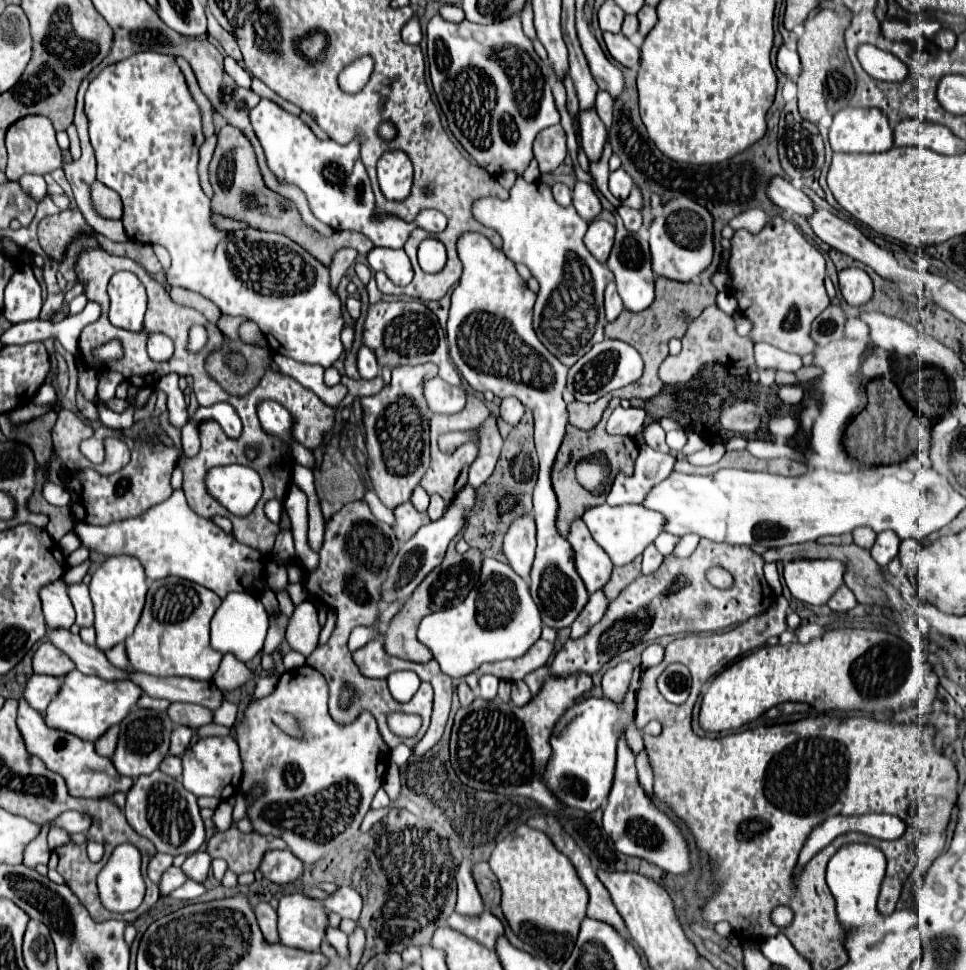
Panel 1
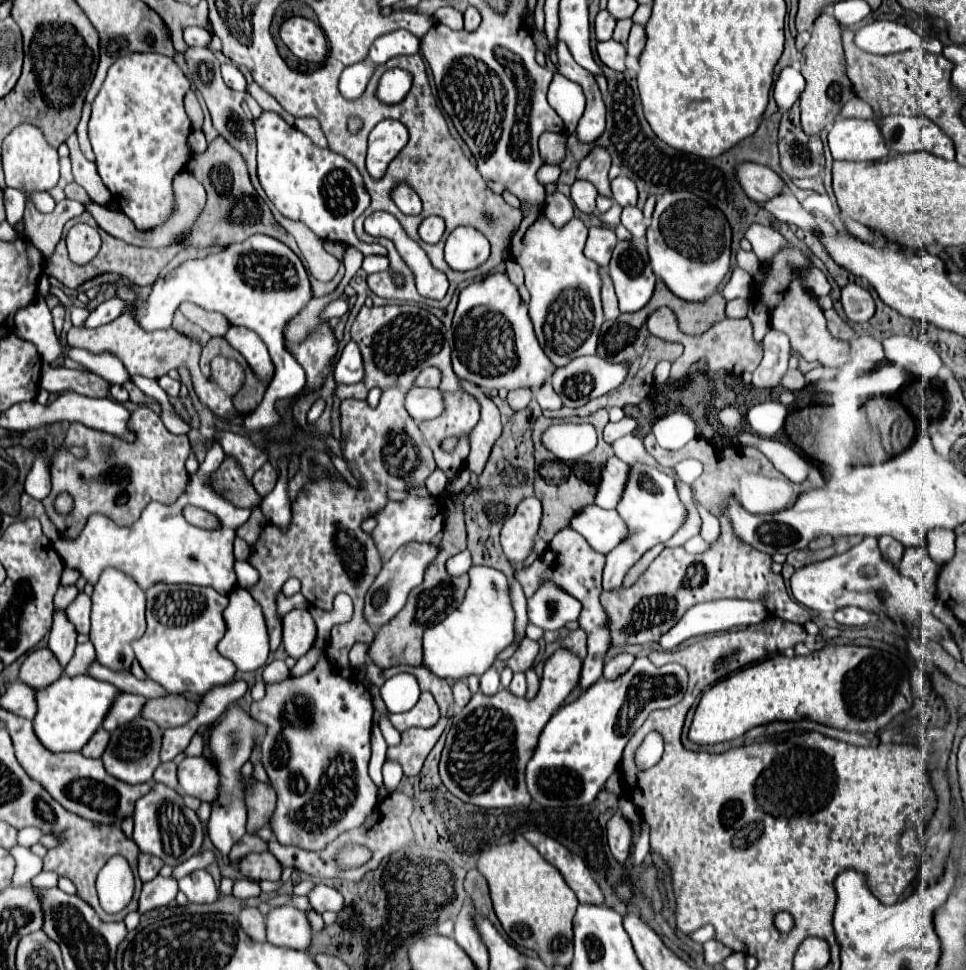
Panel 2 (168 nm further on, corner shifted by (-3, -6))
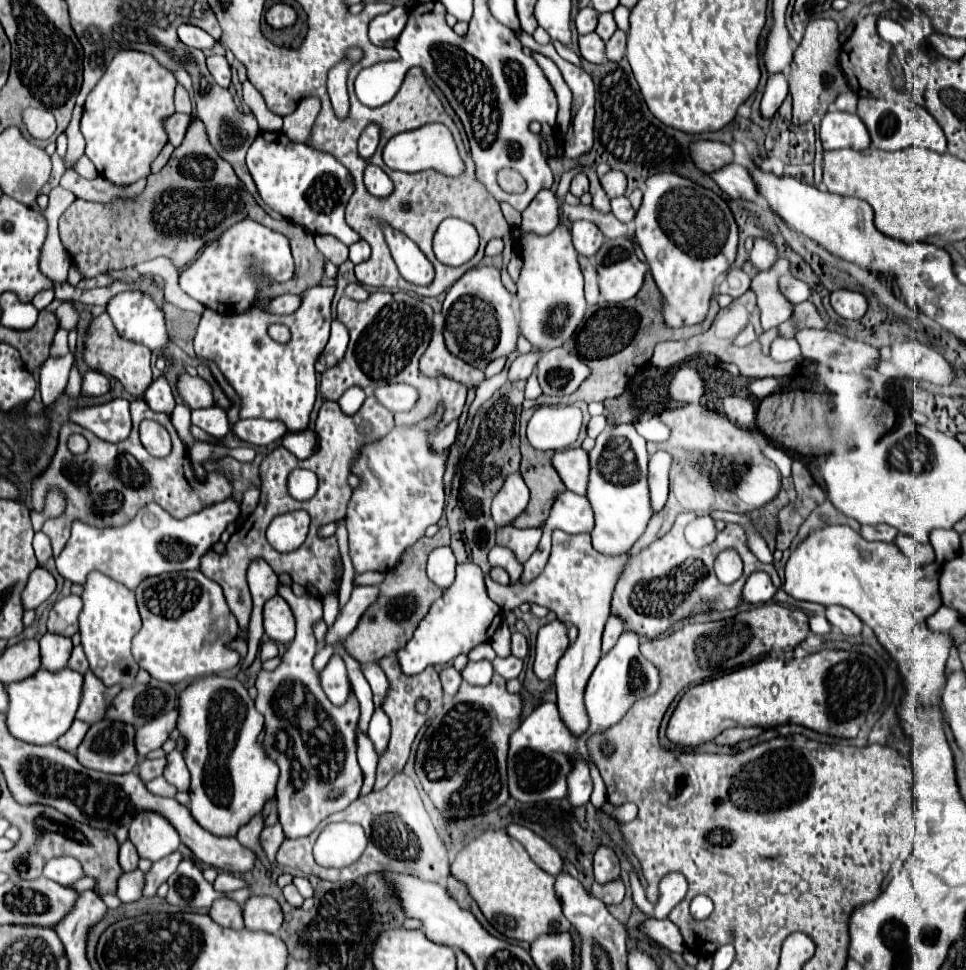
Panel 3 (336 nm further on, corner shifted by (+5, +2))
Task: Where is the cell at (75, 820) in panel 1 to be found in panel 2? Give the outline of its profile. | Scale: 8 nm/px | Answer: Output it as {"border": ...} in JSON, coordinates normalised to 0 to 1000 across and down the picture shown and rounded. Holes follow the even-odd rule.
{"border":[[[24,854],[18,858],[18,868],[20,872],[26,872],[26,874],[38,870],[40,864],[42,864],[42,858],[38,854]]]}

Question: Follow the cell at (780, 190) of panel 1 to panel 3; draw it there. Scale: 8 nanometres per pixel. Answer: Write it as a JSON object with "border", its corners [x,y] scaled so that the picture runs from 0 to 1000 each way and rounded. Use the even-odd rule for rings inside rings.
{"border":[[[722,144],[715,151],[719,169],[730,177],[740,177],[748,173],[748,169],[759,167],[759,153],[746,146],[734,146],[734,144]]]}

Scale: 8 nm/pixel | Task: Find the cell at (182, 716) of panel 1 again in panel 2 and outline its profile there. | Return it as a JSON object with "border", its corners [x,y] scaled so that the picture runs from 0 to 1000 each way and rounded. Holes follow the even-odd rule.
{"border":[[[173,715],[165,720],[154,720],[148,726],[146,740],[158,742],[165,751],[181,751],[194,746],[198,738],[204,734],[204,726],[200,722],[194,722],[189,715]]]}

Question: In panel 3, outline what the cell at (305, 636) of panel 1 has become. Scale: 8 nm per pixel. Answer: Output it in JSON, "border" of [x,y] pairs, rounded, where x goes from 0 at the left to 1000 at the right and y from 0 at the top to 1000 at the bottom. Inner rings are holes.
{"border":[[[283,614],[272,627],[272,647],[283,662],[301,662],[305,656],[305,635],[291,614]]]}

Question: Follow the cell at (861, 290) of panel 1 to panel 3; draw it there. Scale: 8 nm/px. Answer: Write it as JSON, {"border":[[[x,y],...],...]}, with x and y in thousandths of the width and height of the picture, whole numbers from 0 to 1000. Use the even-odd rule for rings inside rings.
{"border":[[[875,297],[860,301],[860,315],[875,330],[889,330],[898,322],[895,305],[891,301],[883,301]]]}

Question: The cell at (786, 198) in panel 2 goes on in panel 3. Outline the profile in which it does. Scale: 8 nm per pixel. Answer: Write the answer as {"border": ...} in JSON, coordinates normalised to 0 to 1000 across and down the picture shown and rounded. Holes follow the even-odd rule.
{"border":[[[755,169],[751,173],[746,173],[744,177],[738,177],[736,184],[744,190],[744,194],[748,198],[753,198],[757,204],[765,204],[765,206],[775,206],[775,208],[784,208],[786,202],[786,194],[782,194],[782,186],[775,177],[775,173],[765,171],[765,169]]]}

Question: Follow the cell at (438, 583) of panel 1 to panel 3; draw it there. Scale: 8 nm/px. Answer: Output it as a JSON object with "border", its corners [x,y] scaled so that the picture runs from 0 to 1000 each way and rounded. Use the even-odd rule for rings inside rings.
{"border":[[[463,542],[454,544],[454,548],[448,555],[438,553],[428,563],[423,563],[413,575],[413,581],[401,590],[396,602],[392,604],[394,606],[392,619],[376,633],[372,645],[357,660],[359,672],[372,685],[376,687],[386,685],[396,676],[409,674],[413,672],[413,668],[417,668],[417,664],[421,664],[421,660],[425,660],[432,643],[444,631],[446,623],[461,610],[457,604],[452,604],[442,596],[442,590],[440,590],[442,573],[446,571],[446,567],[454,563],[465,563],[465,559],[467,559],[467,546]]]}

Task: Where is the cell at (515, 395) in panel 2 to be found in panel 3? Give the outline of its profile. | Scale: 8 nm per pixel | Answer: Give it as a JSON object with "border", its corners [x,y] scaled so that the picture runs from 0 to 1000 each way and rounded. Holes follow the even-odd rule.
{"border":[[[552,361],[550,365],[537,365],[527,377],[527,394],[535,394],[535,392],[548,390],[548,386],[552,384],[556,371],[558,371],[558,363],[556,361]]]}

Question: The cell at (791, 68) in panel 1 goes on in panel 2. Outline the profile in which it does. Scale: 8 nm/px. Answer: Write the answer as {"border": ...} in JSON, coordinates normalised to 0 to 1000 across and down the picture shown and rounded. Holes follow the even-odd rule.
{"border":[[[811,70],[800,91],[800,101],[806,113],[817,113],[823,107],[823,103],[829,99],[831,91],[833,91],[833,80],[829,78],[829,74],[821,70]]]}

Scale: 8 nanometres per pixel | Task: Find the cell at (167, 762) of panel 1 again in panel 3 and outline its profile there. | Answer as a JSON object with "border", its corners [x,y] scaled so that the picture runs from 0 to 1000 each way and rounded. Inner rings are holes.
{"border":[[[150,781],[146,788],[144,788],[144,800],[148,806],[154,806],[163,800],[169,798],[169,792],[171,792],[171,781]]]}

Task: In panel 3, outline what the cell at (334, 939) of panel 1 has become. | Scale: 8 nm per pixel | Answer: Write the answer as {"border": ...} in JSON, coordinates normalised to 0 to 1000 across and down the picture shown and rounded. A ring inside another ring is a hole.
{"border":[[[299,911],[299,913],[293,915],[293,924],[295,924],[295,928],[297,928],[301,934],[312,936],[312,932],[314,932],[314,924],[307,920],[307,915],[305,915],[303,911]]]}

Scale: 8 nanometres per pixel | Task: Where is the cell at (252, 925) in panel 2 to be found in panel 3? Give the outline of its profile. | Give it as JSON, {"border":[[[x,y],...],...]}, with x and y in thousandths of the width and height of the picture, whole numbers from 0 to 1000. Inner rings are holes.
{"border":[[[239,926],[223,928],[223,932],[218,934],[216,942],[229,955],[243,957],[243,959],[252,959],[254,957],[254,953],[252,953],[252,936],[249,936],[249,932],[245,932]]]}

